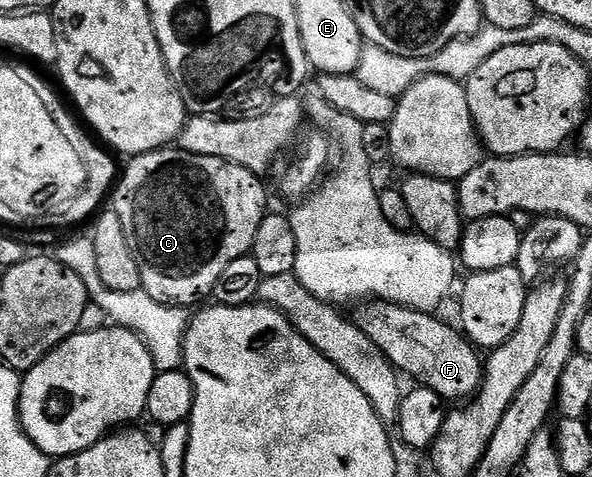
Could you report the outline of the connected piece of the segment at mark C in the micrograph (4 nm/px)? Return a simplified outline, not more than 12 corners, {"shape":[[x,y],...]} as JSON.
{"shape":[[181,149],[112,191],[142,290],[187,309],[254,250],[263,180]]}

